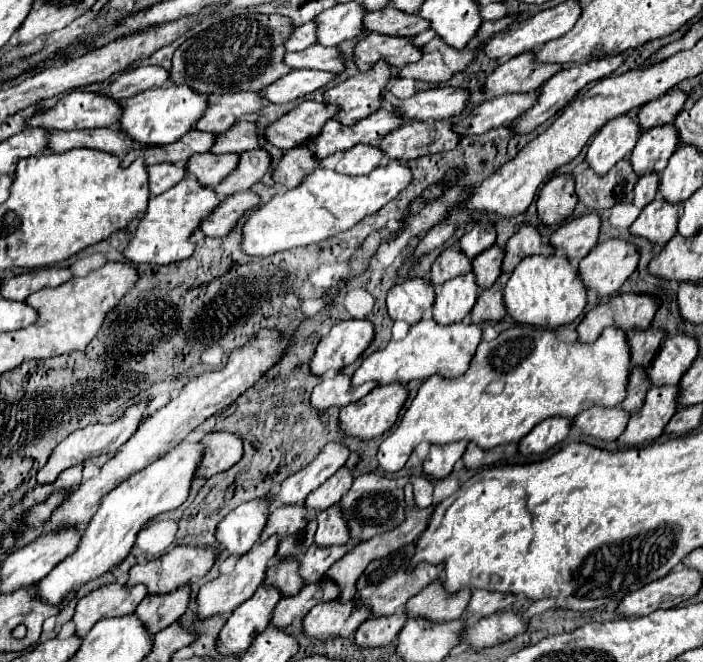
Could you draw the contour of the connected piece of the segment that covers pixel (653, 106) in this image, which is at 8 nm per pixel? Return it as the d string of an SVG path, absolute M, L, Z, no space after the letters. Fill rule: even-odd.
M672 88L664 96L660 96L658 100L644 104L642 110L638 112L638 122L640 122L642 130L674 122L676 114L684 108L684 102L686 102L684 92L678 88Z

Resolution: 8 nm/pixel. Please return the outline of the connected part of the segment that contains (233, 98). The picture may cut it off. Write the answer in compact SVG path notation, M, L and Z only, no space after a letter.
M236 92L236 94L210 94L208 110L204 118L196 122L196 130L220 134L234 126L242 114L258 112L262 108L262 96L256 92Z

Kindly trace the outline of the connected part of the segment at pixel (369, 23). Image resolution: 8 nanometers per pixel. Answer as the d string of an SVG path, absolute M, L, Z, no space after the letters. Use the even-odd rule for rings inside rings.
M386 6L384 10L378 12L368 12L364 16L364 30L368 32L378 32L378 34L386 34L386 36L416 36L424 30L428 30L430 24L416 16L416 14L404 14L392 6Z

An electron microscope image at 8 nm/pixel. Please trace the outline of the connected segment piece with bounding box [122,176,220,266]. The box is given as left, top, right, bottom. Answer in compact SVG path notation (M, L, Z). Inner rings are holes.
M186 176L180 184L166 190L160 196L152 196L148 202L148 210L142 216L132 240L122 252L124 258L132 264L158 264L166 266L172 262L180 262L194 252L194 244L188 242L190 234L200 226L202 218L220 204L220 198L212 188L202 188L196 178Z

